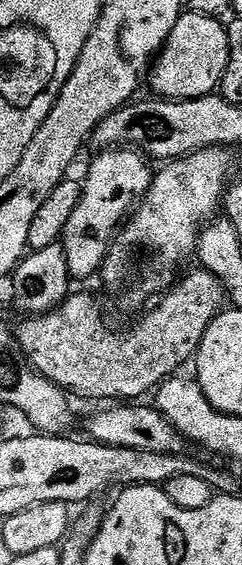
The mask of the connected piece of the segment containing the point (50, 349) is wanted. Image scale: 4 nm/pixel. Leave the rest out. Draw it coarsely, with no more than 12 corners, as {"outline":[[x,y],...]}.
{"outline":[[187,272],[128,331],[68,294],[17,327],[30,370],[72,396],[142,400],[224,310]]}

